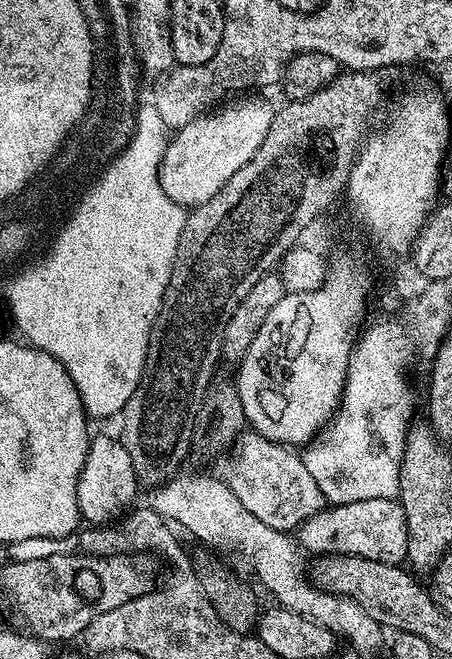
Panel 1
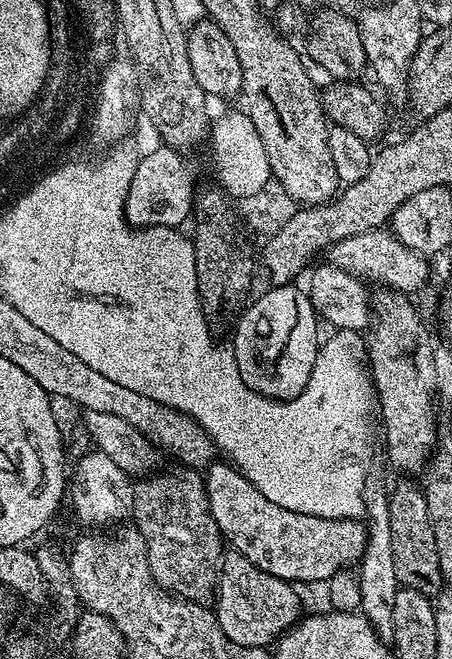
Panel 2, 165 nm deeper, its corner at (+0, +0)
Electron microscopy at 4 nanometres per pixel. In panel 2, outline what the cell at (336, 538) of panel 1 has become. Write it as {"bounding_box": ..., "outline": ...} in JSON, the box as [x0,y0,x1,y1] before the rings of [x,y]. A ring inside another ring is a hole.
{"bounding_box":[202,463,368,584],"outline":[[[223,463],[207,465],[202,476],[210,514],[227,547],[242,553],[258,570],[266,570],[266,574],[289,582],[301,580],[304,584],[316,584],[319,580],[329,581],[341,570],[351,569],[364,557],[368,529],[360,520],[323,520],[282,510],[282,506],[274,506],[266,494],[258,491],[239,468]]]}

